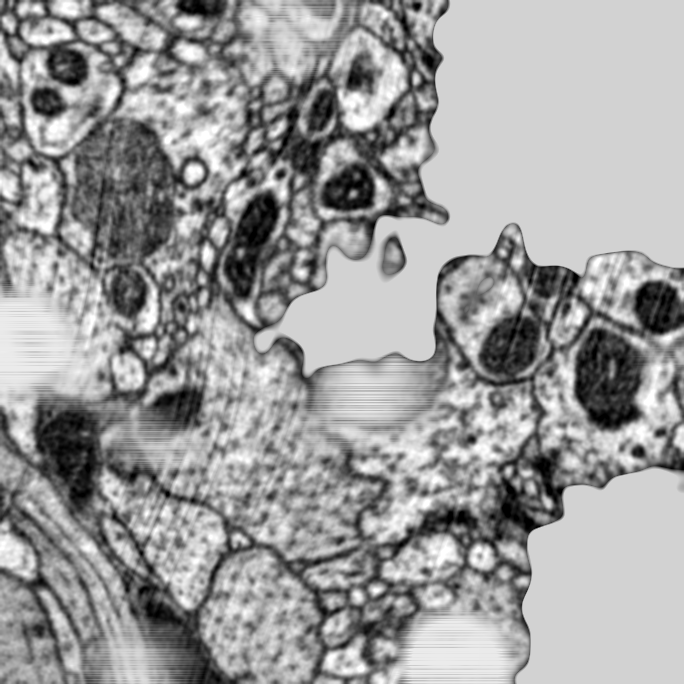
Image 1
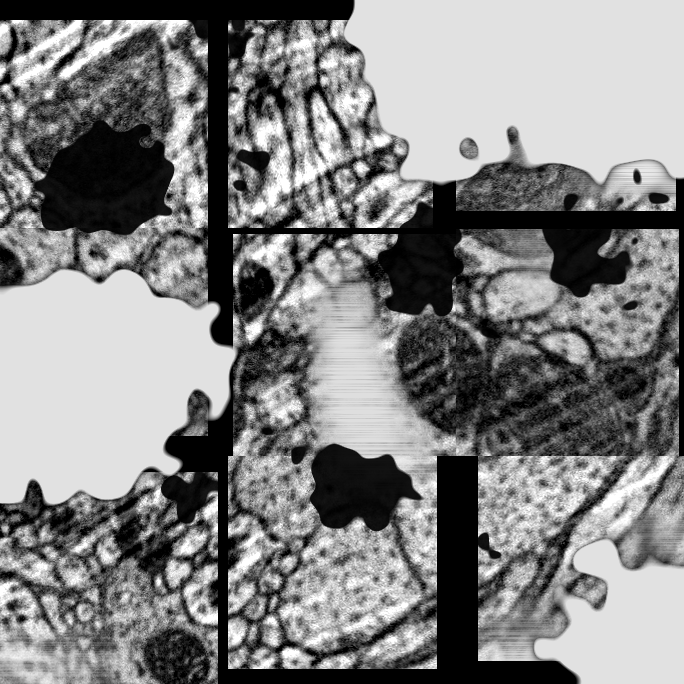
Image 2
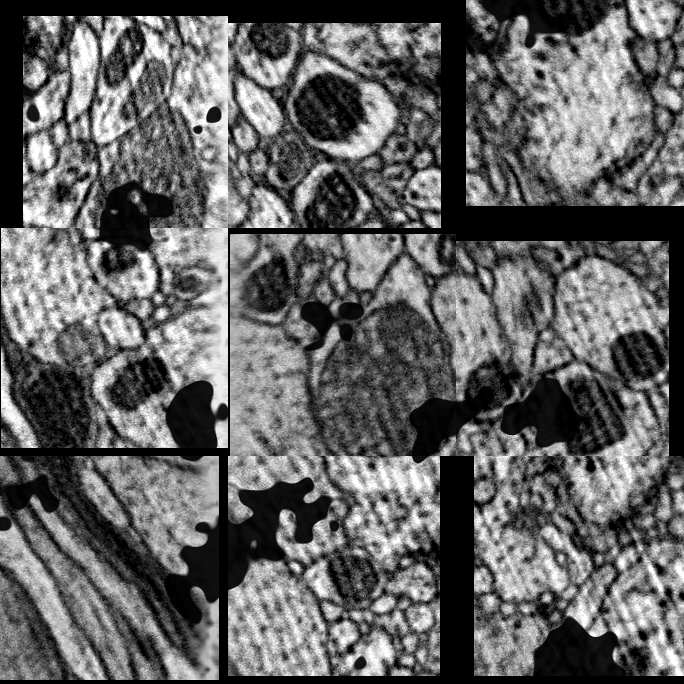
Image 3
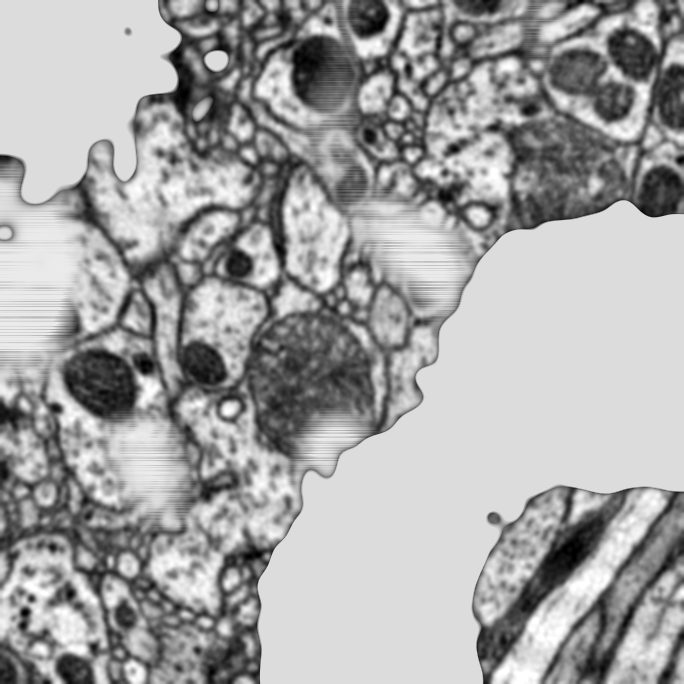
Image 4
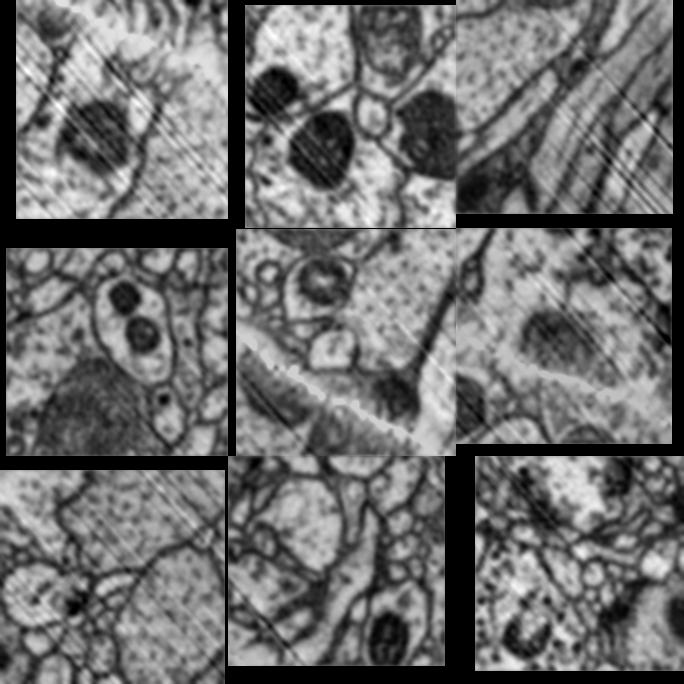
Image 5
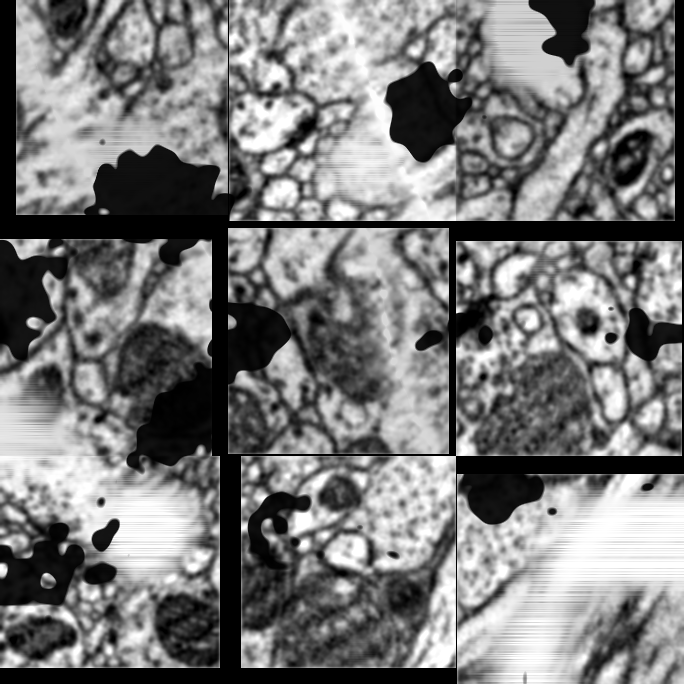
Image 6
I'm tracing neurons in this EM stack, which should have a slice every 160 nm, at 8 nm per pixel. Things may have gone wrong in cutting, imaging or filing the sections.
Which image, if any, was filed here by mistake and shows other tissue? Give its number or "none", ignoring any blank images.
none

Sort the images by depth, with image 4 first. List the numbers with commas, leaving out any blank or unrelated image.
4, 3, 1, 5, 6, 2

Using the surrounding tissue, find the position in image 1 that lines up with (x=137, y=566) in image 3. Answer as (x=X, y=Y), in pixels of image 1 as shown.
(x=129, y=580)

